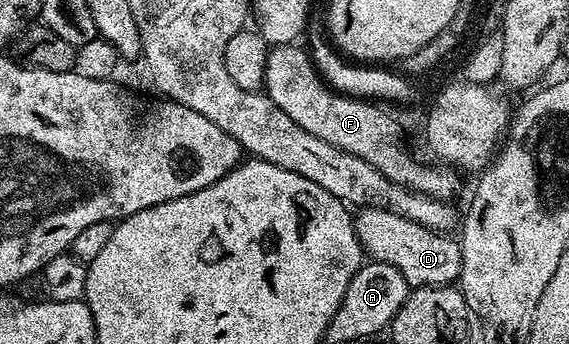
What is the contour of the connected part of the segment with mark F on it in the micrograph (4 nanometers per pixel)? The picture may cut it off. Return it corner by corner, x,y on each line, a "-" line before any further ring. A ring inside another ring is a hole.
275,45
268,50
263,86
266,95
282,111
289,113
289,117
293,117
293,121
297,121
305,133
313,133
313,137
321,137
321,141
329,141
329,145
369,161
369,165
376,167
389,181
400,183
420,195
440,199
443,203
454,200
454,195
459,191
460,172
447,165
426,167
423,163
411,163
411,155
403,144
398,121
386,115
382,106
366,98
354,98
332,90
302,46

